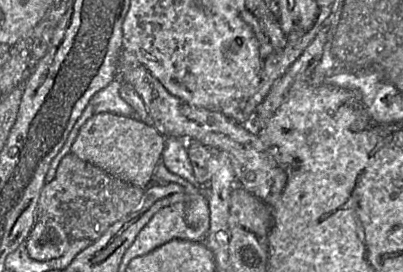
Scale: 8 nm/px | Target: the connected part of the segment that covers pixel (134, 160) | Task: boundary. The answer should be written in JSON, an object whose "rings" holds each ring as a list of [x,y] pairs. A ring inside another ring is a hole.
{"rings":[[[110,112],[95,114],[80,128],[70,153],[108,174],[137,187],[151,184],[156,166],[161,162],[166,137],[153,125],[135,116],[125,117]]]}

